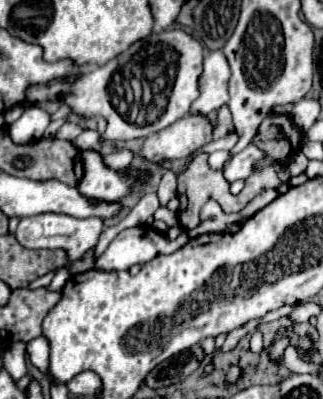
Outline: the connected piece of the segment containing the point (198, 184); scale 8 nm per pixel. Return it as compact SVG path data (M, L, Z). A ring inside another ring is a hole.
M198 154L196 158L192 158L192 162L188 164L188 168L178 174L178 198L180 198L178 220L180 220L180 224L182 224L186 230L192 230L192 228L196 228L196 226L200 224L200 210L202 210L202 206L204 206L204 202L206 202L208 198L214 198L214 200L224 208L224 212L240 212L240 210L242 210L254 196L258 196L262 190L266 190L266 188L278 188L278 186L280 186L280 180L278 180L278 176L276 176L276 168L274 168L274 166L266 166L266 168L264 168L264 174L250 176L250 178L246 180L244 190L242 190L238 196L234 196L234 194L230 194L230 184L228 184L228 180L224 178L224 174L218 172L218 170L212 170L212 168L208 166L208 154Z

